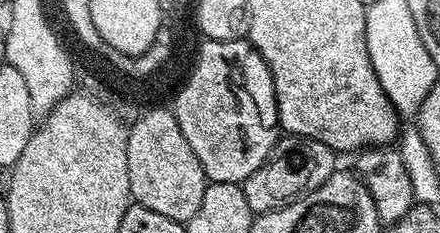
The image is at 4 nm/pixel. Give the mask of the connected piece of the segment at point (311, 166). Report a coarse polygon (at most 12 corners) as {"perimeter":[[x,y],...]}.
{"perimeter":[[284,136],[242,182],[255,215],[285,207],[336,173],[335,150]]}

